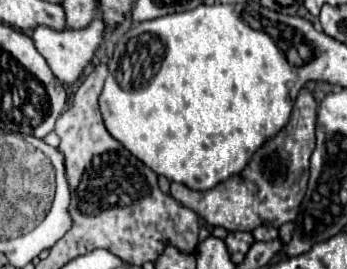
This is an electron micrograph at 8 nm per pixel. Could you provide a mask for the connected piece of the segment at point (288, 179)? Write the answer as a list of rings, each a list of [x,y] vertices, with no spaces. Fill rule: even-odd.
[[[301,90],[297,96],[289,124],[273,138],[269,138],[247,162],[245,174],[239,172],[207,192],[197,192],[185,184],[171,184],[171,196],[183,206],[195,210],[211,226],[223,226],[225,230],[247,230],[261,224],[281,228],[287,222],[293,222],[299,212],[299,204],[305,196],[309,182],[309,158],[315,148],[315,118],[317,102],[311,92]]]

